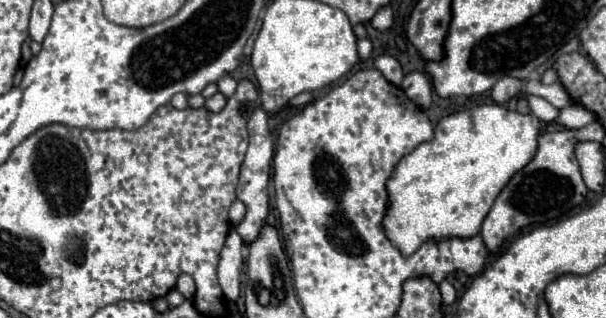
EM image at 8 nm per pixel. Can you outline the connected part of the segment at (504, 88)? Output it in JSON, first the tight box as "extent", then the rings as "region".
{"extent":[491,78,523,104],"region":[[[501,78],[501,80],[491,88],[491,98],[493,98],[497,104],[505,104],[507,100],[515,98],[521,88],[523,88],[523,80],[517,80],[517,78]]]}

